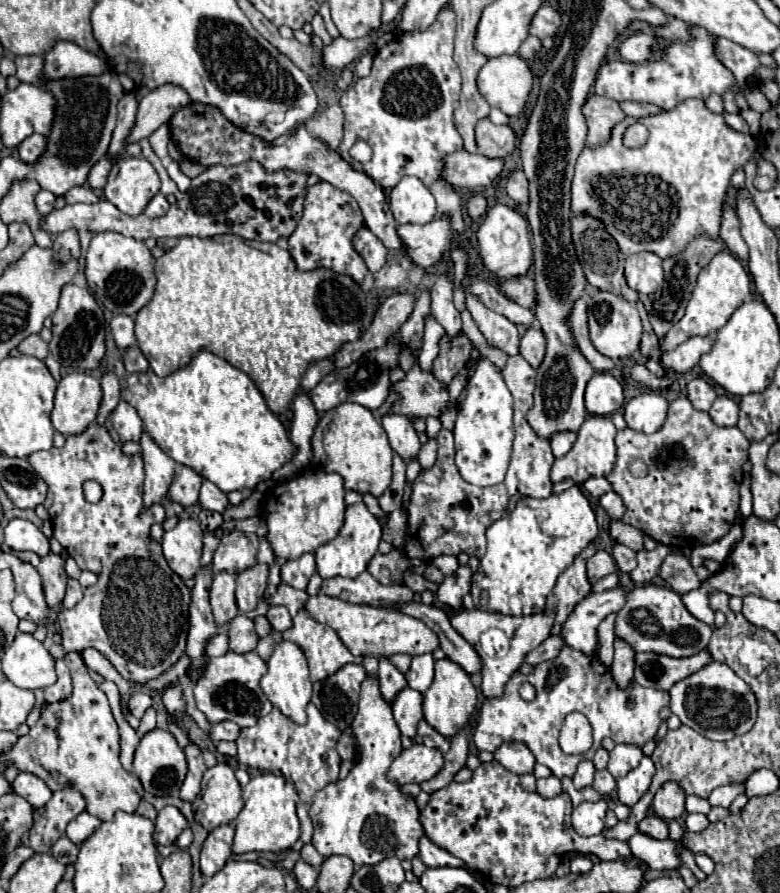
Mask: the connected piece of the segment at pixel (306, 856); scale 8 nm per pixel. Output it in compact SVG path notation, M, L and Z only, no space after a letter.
M305 844L305 846L301 848L301 858L303 858L305 862L309 862L311 866L315 866L315 868L319 868L321 862L325 860L325 858L313 848L313 844Z

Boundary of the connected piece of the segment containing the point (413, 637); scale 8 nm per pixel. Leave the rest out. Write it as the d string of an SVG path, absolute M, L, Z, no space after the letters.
M325 594L309 596L305 602L305 610L315 622L331 626L353 656L381 658L381 656L391 656L399 652L417 656L417 654L433 652L435 648L439 648L437 634L429 630L421 620L411 618L403 612L373 608L373 606L357 606L357 604L349 604L349 602L343 602L339 598L331 598Z

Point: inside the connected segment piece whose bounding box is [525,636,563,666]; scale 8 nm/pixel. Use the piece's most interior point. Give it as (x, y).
(549, 648)

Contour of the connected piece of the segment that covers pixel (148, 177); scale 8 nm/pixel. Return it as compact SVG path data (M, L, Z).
M121 158L105 184L105 198L129 216L141 214L157 192L159 176L145 158Z

